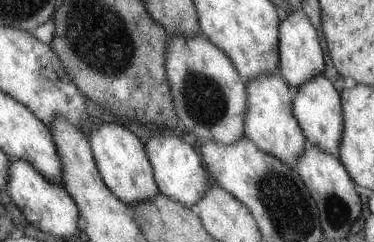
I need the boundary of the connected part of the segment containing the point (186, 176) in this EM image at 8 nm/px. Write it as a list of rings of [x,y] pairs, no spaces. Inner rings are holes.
[[[163,133],[153,134],[145,139],[146,152],[150,156],[151,167],[154,167],[155,183],[158,183],[159,191],[169,199],[175,200],[185,207],[195,209],[199,198],[206,192],[207,173],[201,165],[199,155],[181,139]]]

